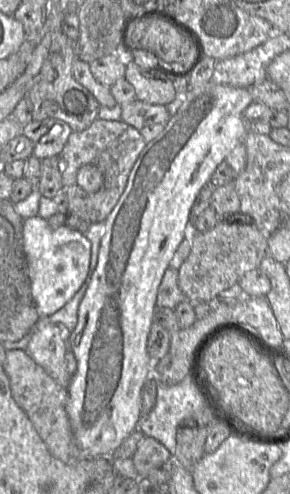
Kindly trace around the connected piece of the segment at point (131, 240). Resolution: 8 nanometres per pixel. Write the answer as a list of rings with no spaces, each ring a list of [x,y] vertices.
[[[210,81],[200,87],[190,88],[186,93],[185,100],[181,107],[170,117],[168,123],[164,126],[164,130],[156,138],[146,143],[131,169],[124,192],[111,213],[104,220],[105,231],[100,243],[97,266],[92,273],[89,286],[79,304],[77,325],[67,341],[70,350],[75,356],[77,368],[66,388],[67,401],[65,409],[77,445],[92,458],[109,457],[122,442],[138,428],[141,418],[142,387],[145,381],[154,375],[154,360],[148,354],[147,340],[151,325],[154,321],[157,292],[165,270],[169,267],[169,263],[178,246],[185,237],[191,234],[190,210],[194,200],[200,189],[208,183],[216,167],[238,143],[244,142],[245,136],[249,132],[266,135],[269,135],[271,132],[272,127],[269,122],[261,120],[247,121],[245,119],[244,110],[252,102],[253,97],[246,87],[233,87]]]

